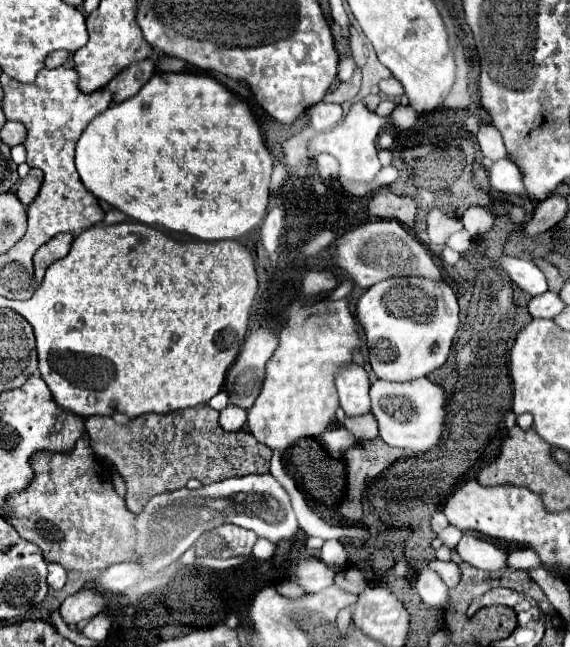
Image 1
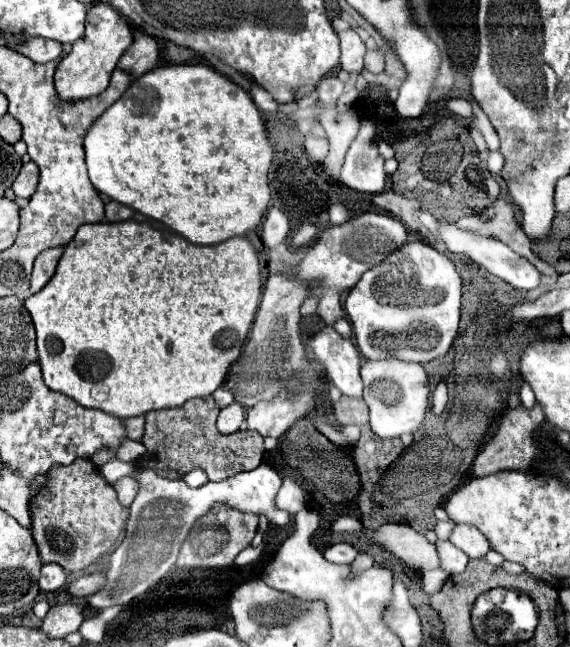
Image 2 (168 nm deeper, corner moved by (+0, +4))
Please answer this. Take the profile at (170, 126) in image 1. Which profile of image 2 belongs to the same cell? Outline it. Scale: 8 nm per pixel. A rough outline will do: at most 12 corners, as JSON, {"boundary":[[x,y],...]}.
{"boundary":[[134,78],[84,138],[98,192],[198,246],[270,202],[252,96]]}

